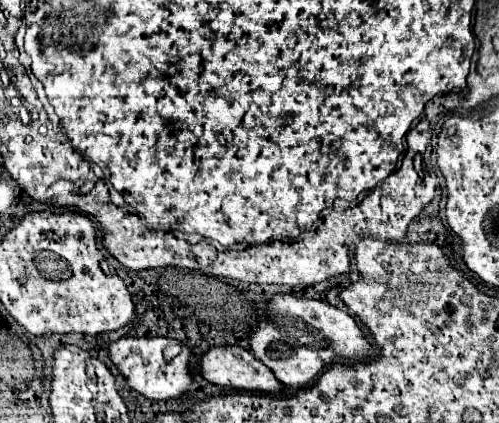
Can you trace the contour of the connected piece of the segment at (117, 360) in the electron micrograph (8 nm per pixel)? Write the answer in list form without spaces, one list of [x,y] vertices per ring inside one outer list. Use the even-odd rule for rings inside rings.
[[[122,337],[122,339],[118,339],[118,341],[114,341],[114,343],[108,345],[108,355],[110,355],[112,363],[118,367],[118,373],[126,379],[128,387],[134,389],[134,391],[138,391],[146,399],[152,399],[152,401],[176,399],[192,383],[192,377],[188,373],[190,353],[176,339],[166,339],[166,337],[144,337],[144,339]],[[164,347],[180,347],[180,353],[174,359],[166,361],[164,353],[162,353]]]

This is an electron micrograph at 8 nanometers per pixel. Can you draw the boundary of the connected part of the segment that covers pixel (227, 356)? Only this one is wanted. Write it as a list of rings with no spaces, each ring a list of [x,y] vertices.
[[[220,345],[220,347],[208,349],[200,357],[200,375],[212,385],[222,385],[222,387],[230,387],[230,389],[260,391],[260,393],[278,393],[282,389],[280,381],[272,375],[272,371],[264,363],[254,359],[252,353],[248,353],[242,347],[230,347],[230,345],[222,347]]]

